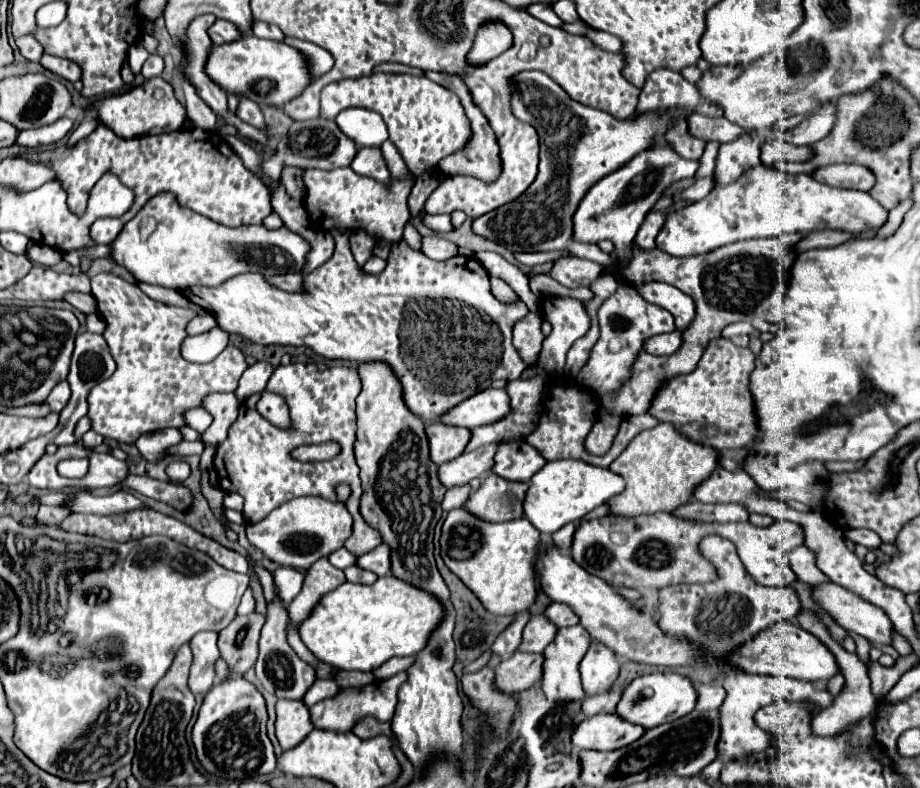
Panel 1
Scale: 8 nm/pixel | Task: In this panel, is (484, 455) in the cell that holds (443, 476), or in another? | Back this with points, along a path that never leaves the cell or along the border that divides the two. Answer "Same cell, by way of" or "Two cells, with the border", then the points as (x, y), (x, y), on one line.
Same cell, by way of (464, 464)

